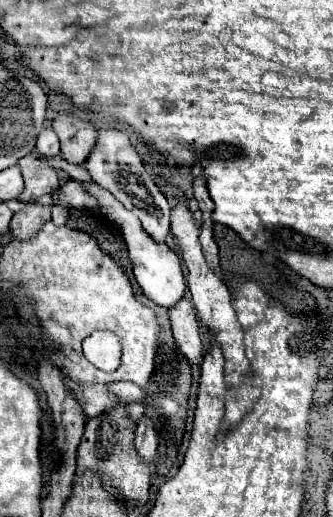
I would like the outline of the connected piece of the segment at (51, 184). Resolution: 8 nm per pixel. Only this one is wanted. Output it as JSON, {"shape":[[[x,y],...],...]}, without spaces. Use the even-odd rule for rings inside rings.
{"shape":[[[29,153],[23,159],[19,159],[19,167],[23,169],[23,179],[25,179],[25,189],[17,197],[21,203],[29,203],[41,195],[53,193],[59,187],[57,173],[43,161],[39,161],[37,153]]]}

